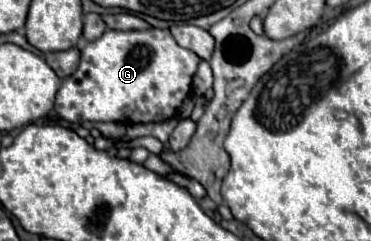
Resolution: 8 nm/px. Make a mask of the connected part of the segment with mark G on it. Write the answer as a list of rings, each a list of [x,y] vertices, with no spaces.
[[[106,30],[98,40],[88,42],[82,48],[78,70],[66,78],[56,94],[54,112],[68,122],[122,122],[122,124],[148,124],[164,122],[176,116],[178,108],[184,104],[192,90],[192,78],[200,58],[182,46],[176,44],[170,30]]]

